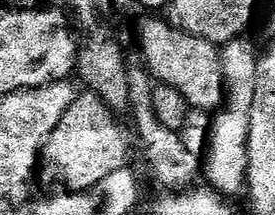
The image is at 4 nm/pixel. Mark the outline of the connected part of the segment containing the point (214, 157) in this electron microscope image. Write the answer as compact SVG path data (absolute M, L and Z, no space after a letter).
M246 37L230 40L221 48L222 82L224 84L224 102L220 110L213 116L214 124L210 127L210 152L204 155L204 179L217 194L223 197L238 195L247 190L246 174L248 173L248 129L250 128L250 114L252 113L252 97L256 93L256 65L259 52L254 51L252 44Z

